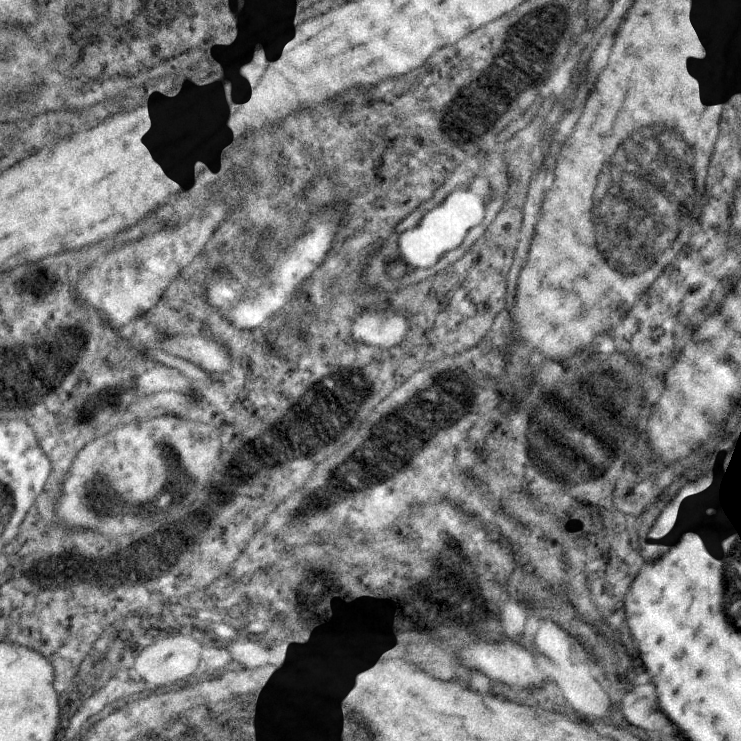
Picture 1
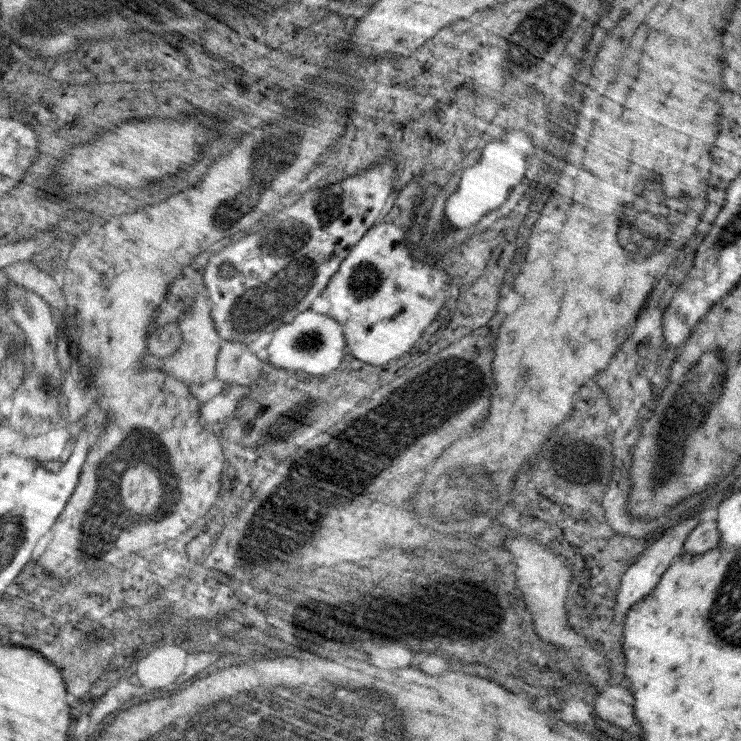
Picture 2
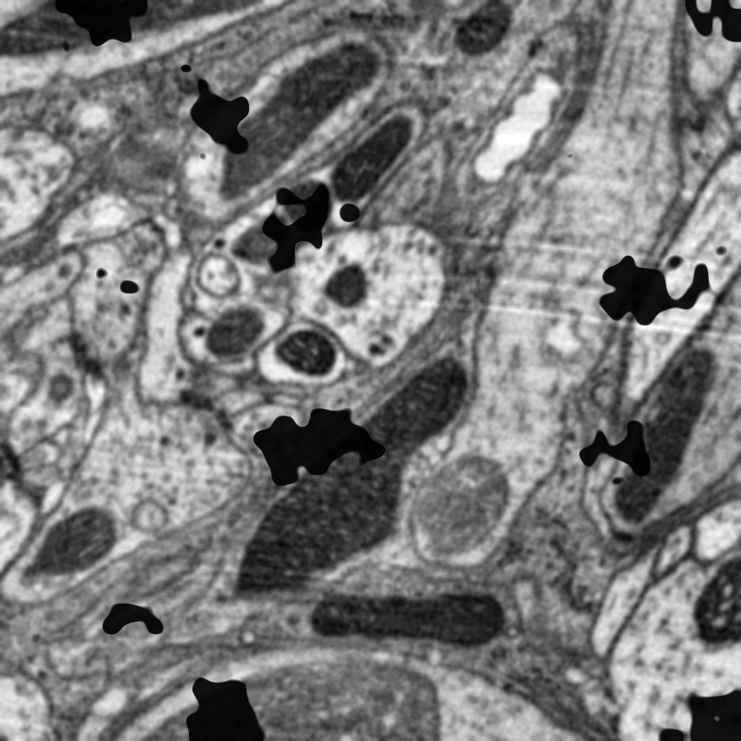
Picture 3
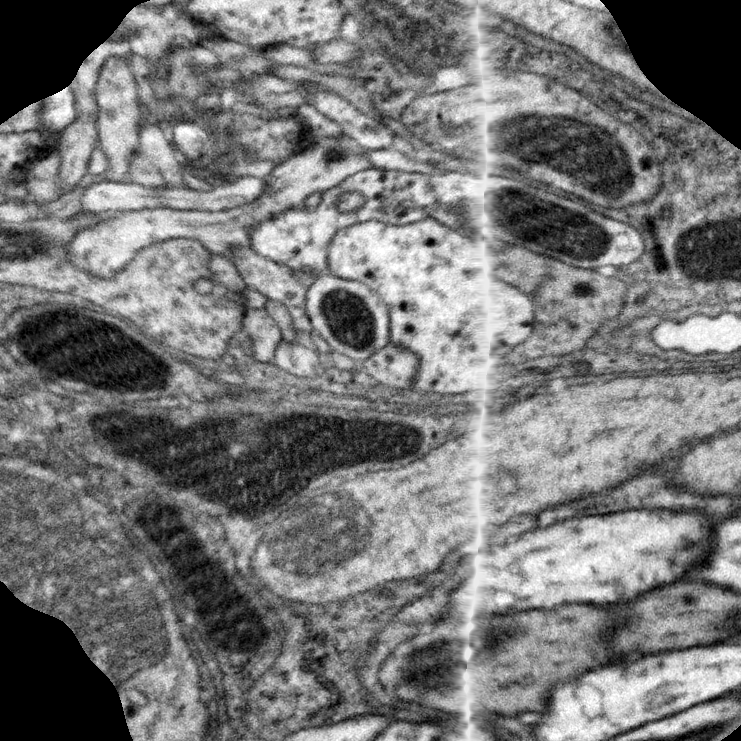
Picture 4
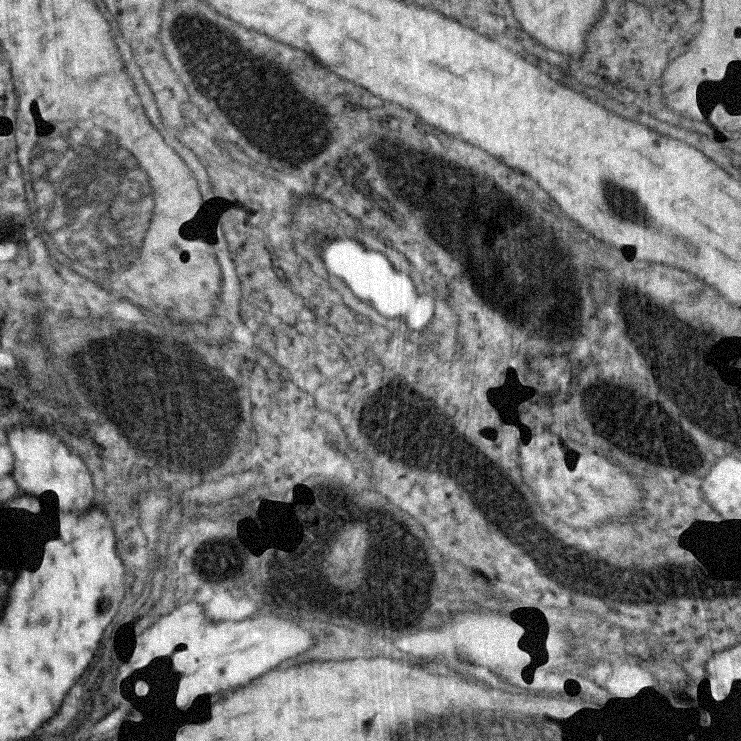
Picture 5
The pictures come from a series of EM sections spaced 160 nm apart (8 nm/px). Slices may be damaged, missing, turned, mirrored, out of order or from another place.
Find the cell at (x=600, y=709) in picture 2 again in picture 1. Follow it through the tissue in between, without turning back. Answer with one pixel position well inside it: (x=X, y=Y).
(x=640, y=708)

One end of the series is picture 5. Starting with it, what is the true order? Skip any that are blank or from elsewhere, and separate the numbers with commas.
5, 1, 2, 3, 4

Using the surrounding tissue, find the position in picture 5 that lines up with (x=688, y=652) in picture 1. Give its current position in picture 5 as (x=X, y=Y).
(x=50, y=659)

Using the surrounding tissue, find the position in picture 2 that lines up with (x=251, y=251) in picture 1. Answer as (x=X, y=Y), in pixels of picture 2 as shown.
(x=263, y=257)

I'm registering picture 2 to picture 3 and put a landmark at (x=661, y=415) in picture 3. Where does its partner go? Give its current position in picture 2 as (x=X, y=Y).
(x=674, y=421)

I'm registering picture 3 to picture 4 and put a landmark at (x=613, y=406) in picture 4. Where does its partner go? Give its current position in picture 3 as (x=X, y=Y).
(x=561, y=210)

